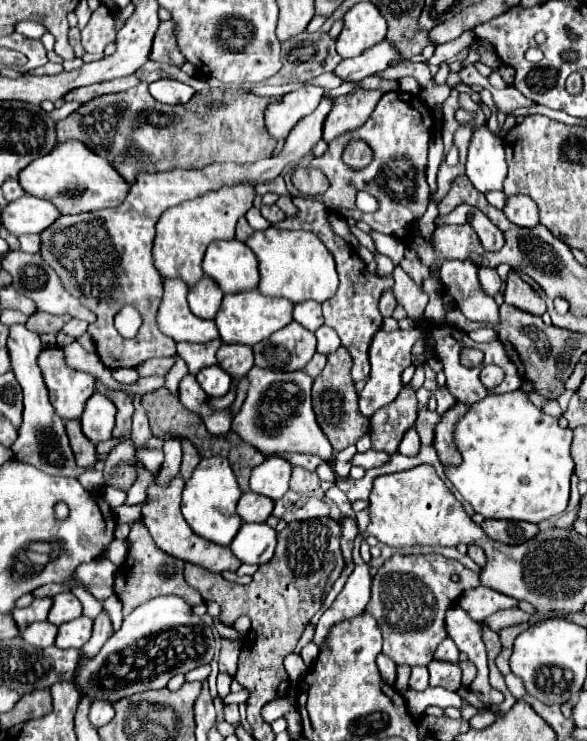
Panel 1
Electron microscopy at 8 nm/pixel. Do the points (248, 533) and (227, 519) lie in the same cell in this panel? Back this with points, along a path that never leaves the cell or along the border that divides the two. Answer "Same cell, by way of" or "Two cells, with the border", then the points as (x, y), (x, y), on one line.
Two cells, with the border (229, 547), (231, 545), (231, 542), (233, 541), (233, 538), (235, 538), (235, 536), (237, 535), (239, 528), (241, 528), (242, 523)

